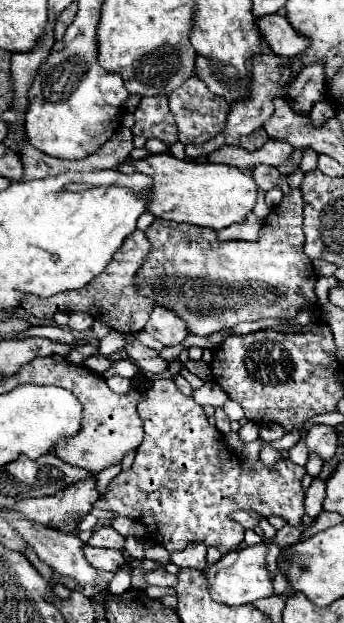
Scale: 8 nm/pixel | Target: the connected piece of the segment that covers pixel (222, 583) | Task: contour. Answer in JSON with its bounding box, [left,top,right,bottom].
[205,542,273,606]

